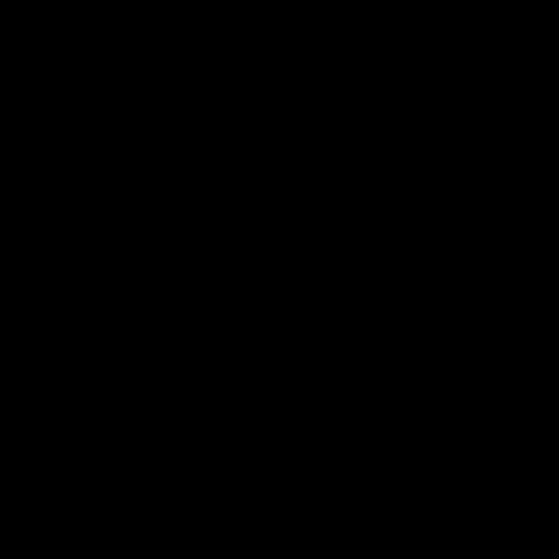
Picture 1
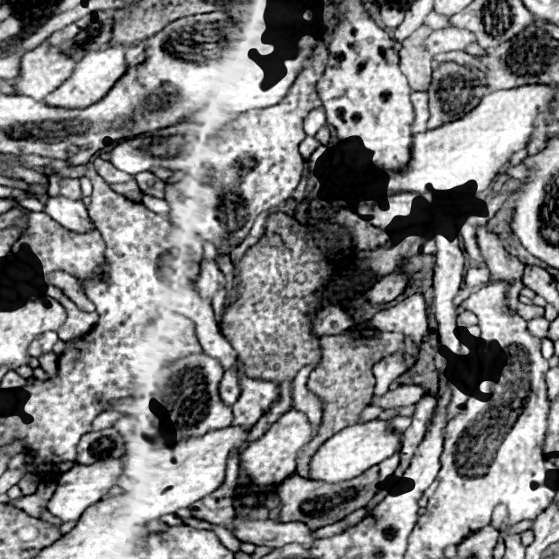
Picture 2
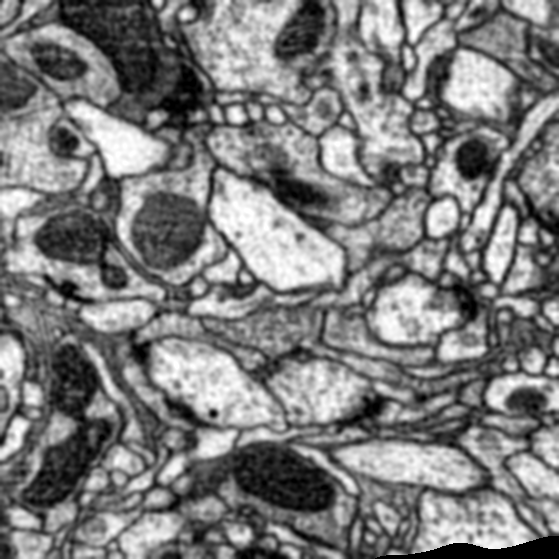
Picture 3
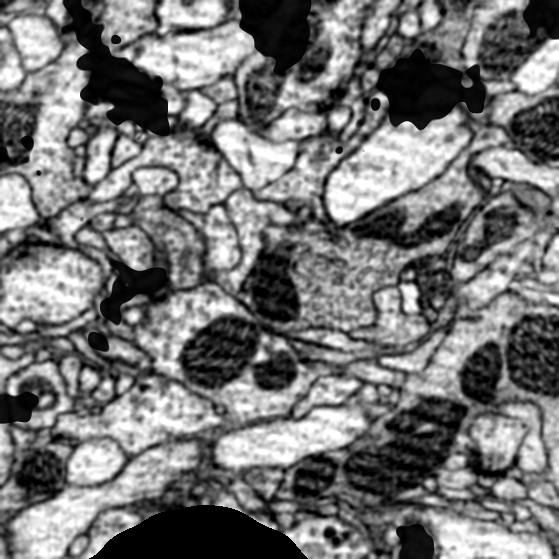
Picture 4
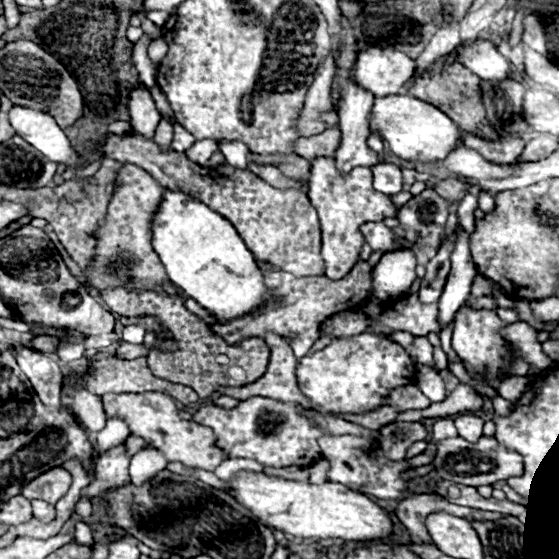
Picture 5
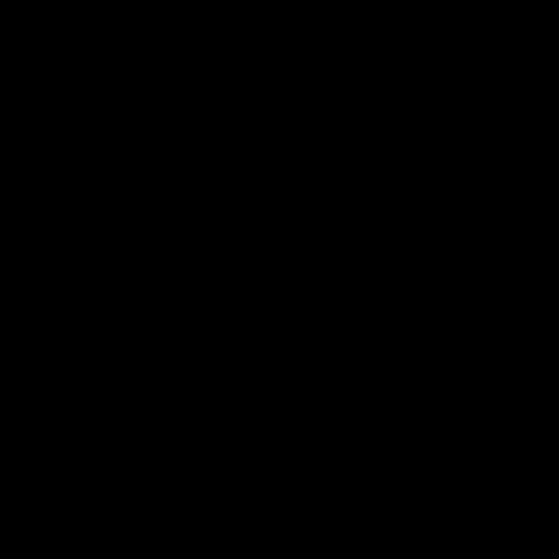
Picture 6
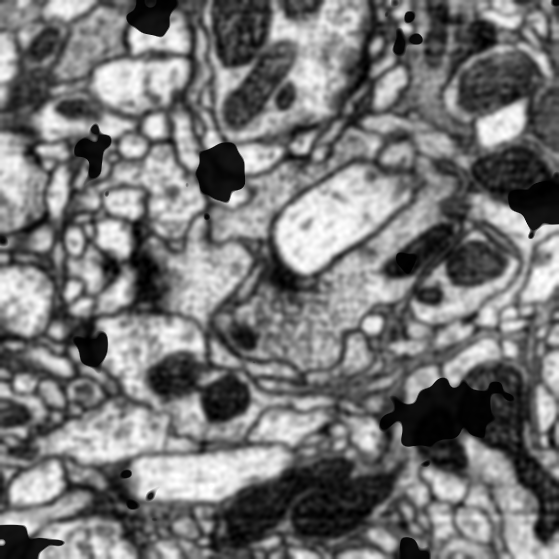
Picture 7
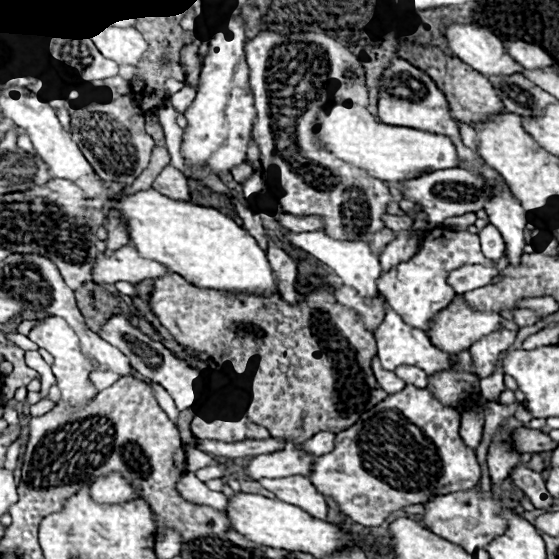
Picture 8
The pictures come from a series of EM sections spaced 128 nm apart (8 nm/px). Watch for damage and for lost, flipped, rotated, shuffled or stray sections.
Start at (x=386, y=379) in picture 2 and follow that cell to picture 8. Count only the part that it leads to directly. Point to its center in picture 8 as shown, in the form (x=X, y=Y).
(x=147, y=356)

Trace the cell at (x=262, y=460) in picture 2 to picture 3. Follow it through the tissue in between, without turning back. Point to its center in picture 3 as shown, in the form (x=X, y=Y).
(x=203, y=381)

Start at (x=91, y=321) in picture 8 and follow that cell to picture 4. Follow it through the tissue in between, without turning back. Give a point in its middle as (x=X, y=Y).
(x=538, y=203)

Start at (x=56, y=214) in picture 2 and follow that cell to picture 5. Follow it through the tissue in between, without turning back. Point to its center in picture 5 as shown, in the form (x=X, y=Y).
(x=380, y=238)

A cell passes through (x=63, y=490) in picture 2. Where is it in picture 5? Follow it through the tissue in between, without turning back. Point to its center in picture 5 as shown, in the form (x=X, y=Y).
(x=454, y=538)

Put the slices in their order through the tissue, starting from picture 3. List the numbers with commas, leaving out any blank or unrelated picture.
3, 5, 7, 4, 8, 2

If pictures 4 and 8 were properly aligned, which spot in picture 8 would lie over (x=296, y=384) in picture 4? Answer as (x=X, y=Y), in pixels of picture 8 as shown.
(x=321, y=483)

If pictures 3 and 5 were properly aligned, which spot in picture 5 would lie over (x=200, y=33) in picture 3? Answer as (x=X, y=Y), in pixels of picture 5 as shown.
(x=169, y=69)

